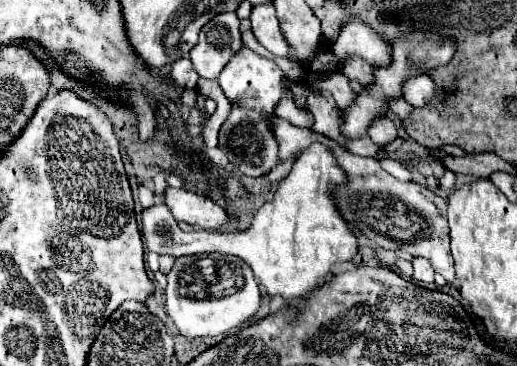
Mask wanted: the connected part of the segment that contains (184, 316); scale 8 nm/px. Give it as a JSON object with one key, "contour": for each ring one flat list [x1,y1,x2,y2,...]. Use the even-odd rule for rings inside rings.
{"contour":[[202,254,178,258,168,274,166,312,174,320,178,332,186,338,232,334,250,324,260,308,260,288,250,266,236,256],[186,272,194,272,194,280,186,280]]}

